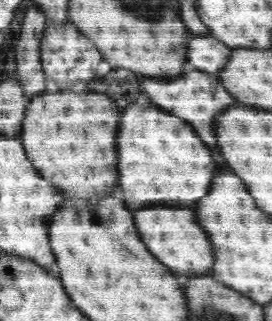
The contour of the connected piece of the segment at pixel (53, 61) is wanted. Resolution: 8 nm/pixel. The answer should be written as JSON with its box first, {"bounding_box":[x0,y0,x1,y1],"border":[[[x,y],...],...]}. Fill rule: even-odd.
{"bounding_box":[39,24,102,88],"border":[[[62,24],[62,28],[46,26],[39,42],[39,58],[42,60],[42,68],[44,68],[46,76],[52,76],[56,80],[56,84],[68,88],[80,80],[88,82],[88,80],[92,80],[92,76],[96,76],[96,68],[98,68],[102,56],[96,52],[92,41],[84,34],[80,34],[78,28],[74,28],[72,24]]]}

